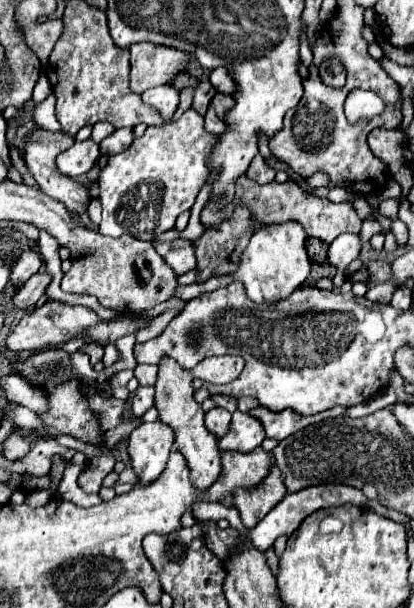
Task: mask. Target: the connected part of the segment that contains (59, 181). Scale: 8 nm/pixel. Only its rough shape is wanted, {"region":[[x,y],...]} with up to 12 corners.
{"region":[[30,131],[22,157],[38,187],[74,213],[86,187],[60,175],[58,153],[74,145],[64,131]]}

